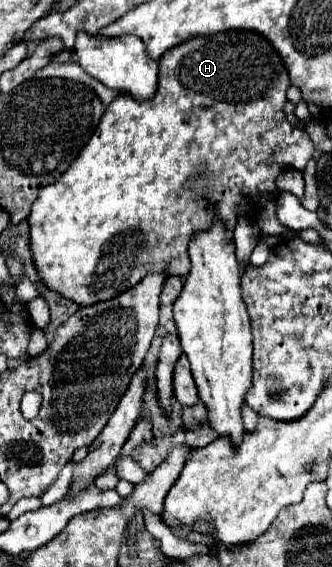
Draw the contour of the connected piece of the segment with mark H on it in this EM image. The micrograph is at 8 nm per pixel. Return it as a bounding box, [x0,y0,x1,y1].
[28,31,316,305]

